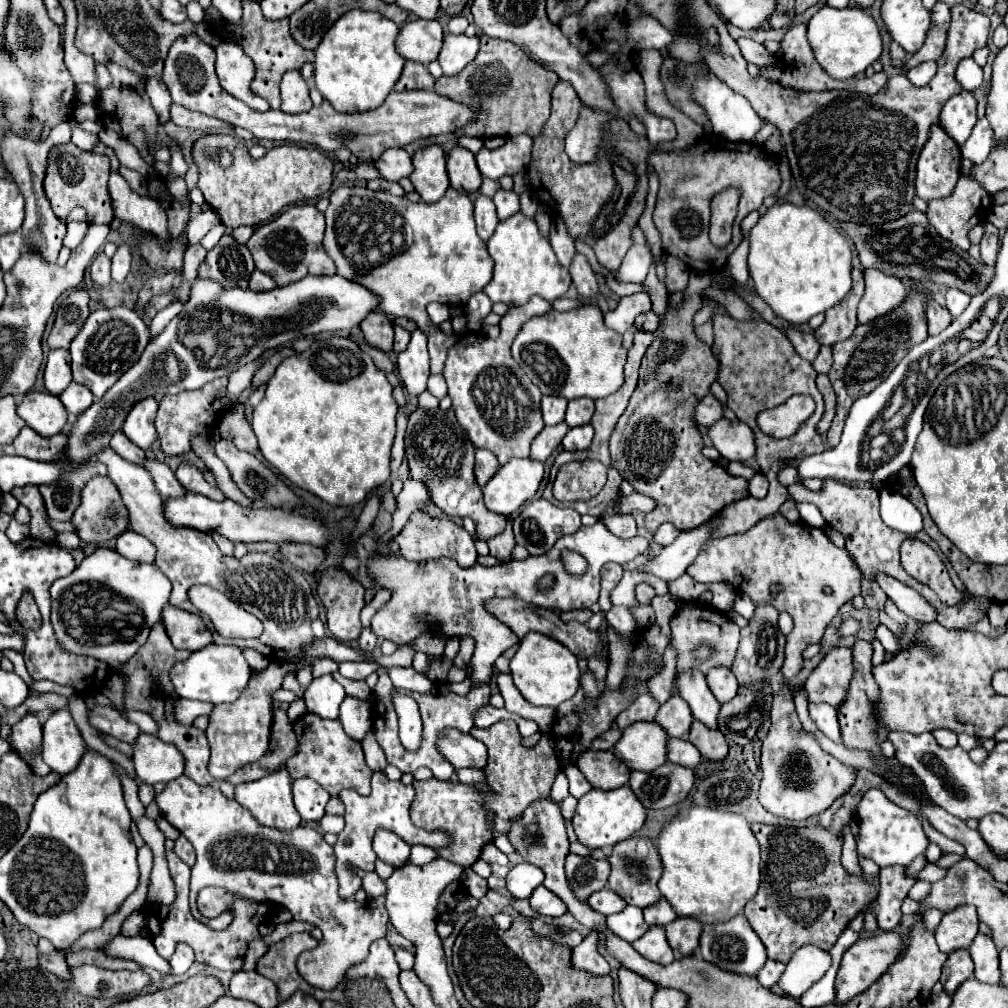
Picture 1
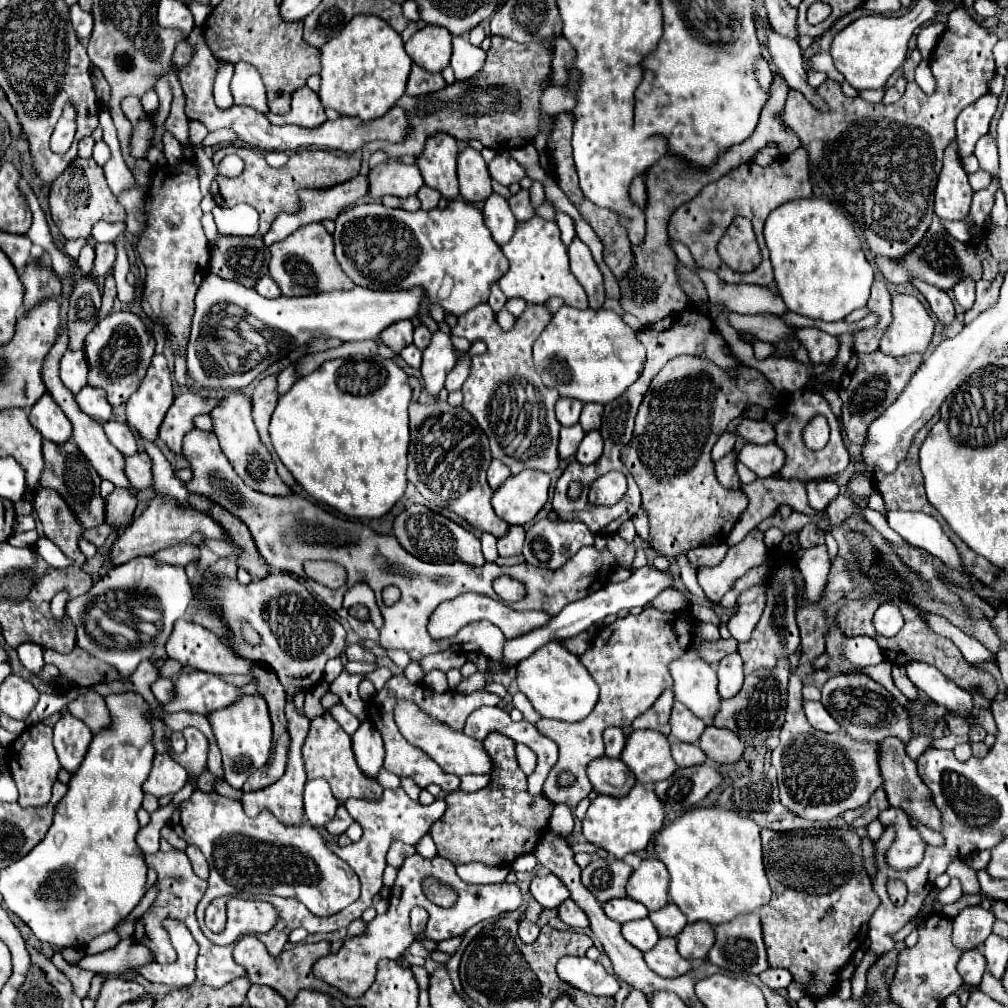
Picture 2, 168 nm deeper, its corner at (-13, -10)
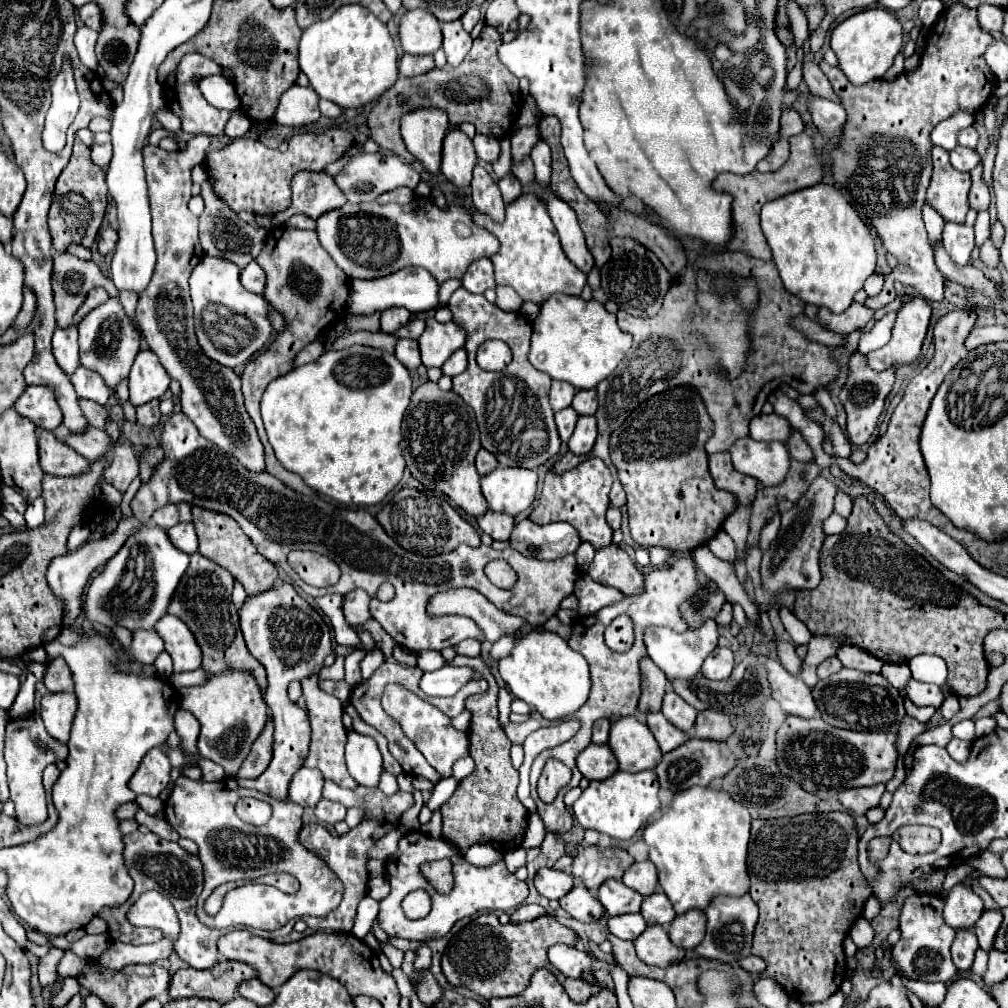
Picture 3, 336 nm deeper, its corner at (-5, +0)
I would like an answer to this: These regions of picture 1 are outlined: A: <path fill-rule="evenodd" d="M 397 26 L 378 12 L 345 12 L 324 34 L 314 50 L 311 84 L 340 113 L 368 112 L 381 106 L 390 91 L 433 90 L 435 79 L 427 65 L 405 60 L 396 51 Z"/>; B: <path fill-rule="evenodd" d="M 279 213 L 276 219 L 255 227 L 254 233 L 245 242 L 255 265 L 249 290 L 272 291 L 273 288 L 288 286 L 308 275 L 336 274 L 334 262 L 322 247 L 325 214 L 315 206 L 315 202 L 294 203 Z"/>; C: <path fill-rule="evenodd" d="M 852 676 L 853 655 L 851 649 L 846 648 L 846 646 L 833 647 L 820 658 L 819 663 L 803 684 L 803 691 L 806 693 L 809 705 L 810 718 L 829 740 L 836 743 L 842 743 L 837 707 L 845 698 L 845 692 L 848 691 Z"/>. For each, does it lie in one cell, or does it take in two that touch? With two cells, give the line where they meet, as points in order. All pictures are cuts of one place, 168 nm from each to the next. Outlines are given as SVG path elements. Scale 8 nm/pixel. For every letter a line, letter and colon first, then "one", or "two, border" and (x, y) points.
A: two, border (407, 61), (401, 69), (401, 74), (395, 82), (393, 90)
B: two, border (255, 269), (267, 273), (277, 286)
C: two, border (809, 705), (811, 703), (824, 702), (836, 707)

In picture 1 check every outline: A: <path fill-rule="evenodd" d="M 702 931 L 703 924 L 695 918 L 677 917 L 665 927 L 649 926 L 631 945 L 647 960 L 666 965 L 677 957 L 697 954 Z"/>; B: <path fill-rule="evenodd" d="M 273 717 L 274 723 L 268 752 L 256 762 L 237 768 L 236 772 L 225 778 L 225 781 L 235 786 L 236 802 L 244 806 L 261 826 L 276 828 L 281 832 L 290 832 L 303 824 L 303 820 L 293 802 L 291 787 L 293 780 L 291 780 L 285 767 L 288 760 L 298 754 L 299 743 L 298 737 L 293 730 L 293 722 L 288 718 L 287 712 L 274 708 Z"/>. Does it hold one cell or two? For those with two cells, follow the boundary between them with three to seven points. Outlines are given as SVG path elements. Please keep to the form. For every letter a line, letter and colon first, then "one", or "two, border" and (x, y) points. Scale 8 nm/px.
A: two, border (665, 927), (665, 938), (676, 957)
B: two, border (284, 767), (281, 766), (274, 772), (263, 775), (259, 779), (238, 783), (235, 786)

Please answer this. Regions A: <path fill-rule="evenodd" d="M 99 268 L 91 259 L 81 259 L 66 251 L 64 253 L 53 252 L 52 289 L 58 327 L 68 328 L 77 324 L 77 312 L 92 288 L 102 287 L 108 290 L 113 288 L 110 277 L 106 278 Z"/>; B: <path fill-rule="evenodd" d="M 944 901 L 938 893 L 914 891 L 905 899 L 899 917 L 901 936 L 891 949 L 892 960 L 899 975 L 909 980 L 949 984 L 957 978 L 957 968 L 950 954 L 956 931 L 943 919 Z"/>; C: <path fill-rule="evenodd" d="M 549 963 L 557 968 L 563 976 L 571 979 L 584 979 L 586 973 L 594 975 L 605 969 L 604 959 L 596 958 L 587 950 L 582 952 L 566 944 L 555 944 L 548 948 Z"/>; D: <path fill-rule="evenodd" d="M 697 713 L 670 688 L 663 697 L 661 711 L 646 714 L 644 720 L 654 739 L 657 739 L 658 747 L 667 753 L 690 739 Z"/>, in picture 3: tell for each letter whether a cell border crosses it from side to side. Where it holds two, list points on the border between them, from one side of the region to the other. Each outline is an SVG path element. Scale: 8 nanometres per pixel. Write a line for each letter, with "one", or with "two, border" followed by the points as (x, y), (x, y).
A: one
B: one
C: one
D: two, border (659, 711), (675, 726), (690, 734)

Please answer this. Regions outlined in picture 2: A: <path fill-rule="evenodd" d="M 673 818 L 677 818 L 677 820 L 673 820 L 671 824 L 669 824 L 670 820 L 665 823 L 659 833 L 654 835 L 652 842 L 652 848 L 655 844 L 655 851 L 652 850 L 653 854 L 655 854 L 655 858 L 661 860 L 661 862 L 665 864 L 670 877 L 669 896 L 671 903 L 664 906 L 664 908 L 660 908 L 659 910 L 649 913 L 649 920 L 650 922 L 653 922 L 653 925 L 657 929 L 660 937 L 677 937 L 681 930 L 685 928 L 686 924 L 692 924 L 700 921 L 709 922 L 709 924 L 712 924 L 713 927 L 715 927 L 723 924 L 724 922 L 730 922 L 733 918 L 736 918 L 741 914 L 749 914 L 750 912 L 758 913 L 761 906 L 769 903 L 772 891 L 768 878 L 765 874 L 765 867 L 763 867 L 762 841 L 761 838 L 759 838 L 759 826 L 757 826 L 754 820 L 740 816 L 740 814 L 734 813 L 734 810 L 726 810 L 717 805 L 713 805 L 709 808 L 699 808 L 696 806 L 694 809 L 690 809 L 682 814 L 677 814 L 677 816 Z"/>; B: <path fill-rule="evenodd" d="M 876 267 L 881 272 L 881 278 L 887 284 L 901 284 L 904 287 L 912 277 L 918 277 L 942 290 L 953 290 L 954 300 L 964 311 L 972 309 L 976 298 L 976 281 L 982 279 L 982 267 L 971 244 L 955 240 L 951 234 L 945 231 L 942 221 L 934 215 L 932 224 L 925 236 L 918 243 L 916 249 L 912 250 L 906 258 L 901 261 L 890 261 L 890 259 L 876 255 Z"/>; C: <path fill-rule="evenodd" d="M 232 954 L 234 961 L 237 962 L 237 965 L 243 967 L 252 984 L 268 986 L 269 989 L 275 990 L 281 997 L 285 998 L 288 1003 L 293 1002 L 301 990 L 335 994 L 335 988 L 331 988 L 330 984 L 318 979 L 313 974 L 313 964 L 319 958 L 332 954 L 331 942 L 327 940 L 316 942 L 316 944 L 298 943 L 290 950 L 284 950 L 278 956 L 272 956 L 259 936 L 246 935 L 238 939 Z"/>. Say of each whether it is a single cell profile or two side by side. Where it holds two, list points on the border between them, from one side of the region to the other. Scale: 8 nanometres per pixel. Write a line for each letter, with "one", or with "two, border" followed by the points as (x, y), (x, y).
A: two, border (671, 902), (677, 907), (688, 923)
B: two, border (976, 280), (970, 274), (965, 274), (952, 289)
C: one

